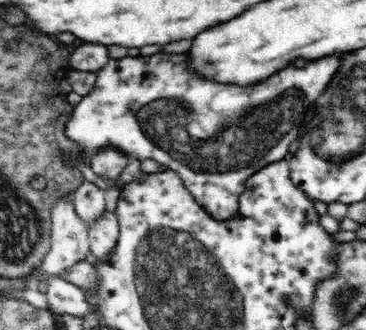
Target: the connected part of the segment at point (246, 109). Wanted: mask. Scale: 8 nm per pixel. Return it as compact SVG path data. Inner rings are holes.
M154 54L138 58L110 60L100 72L90 92L73 108L65 126L70 140L85 148L85 156L98 150L114 148L131 159L156 160L176 171L186 189L199 206L214 220L232 219L237 215L239 195L249 176L270 161L284 158L291 142L298 139L298 128L304 122L310 104L328 88L338 71L340 56L325 56L308 62L304 67L294 66L270 75L268 79L249 84L250 88L234 88L234 84L206 84L206 80L190 80L178 68L178 54Z

